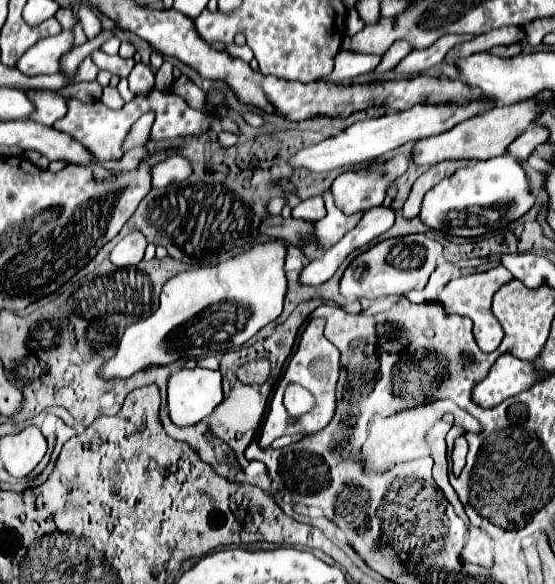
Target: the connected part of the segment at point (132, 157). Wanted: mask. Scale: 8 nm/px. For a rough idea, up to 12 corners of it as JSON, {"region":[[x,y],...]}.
{"region":[[133,144],[118,161],[96,161],[113,171],[130,171],[147,156],[143,144]]}

